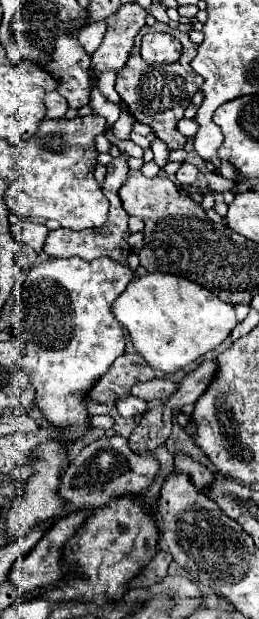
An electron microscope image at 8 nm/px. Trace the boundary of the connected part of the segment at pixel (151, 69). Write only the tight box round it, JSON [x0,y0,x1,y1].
[116,22,204,150]

